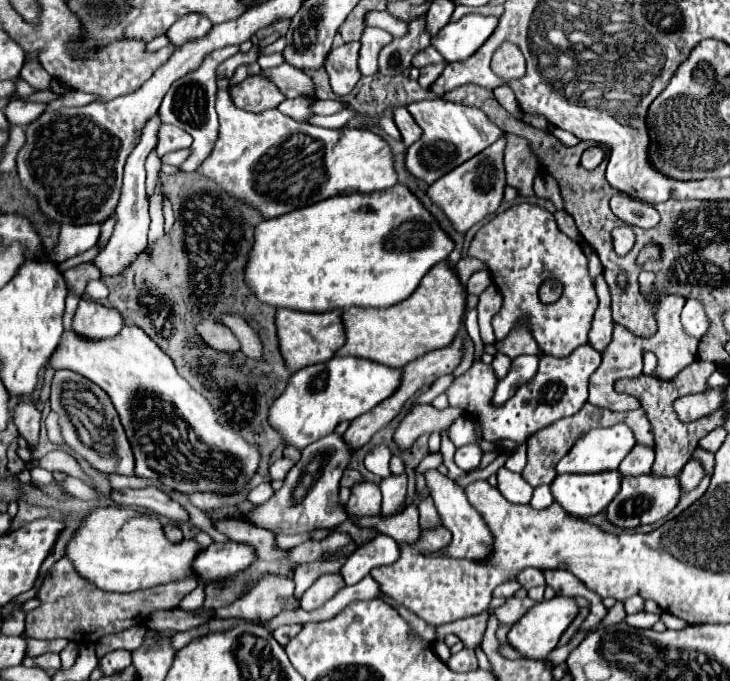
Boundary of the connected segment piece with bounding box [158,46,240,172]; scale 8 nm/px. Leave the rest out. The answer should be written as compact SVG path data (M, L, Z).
M238 46L218 48L216 52L212 52L204 60L204 64L198 70L188 72L186 76L178 78L170 86L170 90L166 92L166 96L162 100L162 106L158 110L158 116L160 116L162 124L178 126L178 128L186 130L194 138L194 142L192 142L192 156L180 166L182 172L194 172L202 164L202 160L206 160L208 152L212 152L212 144L216 142L216 136L218 136L218 114L216 114L216 108L214 108L218 88L216 88L216 76L214 76L214 72L216 72L216 68L218 68L220 62L228 60L230 56L234 56L238 52L240 52Z

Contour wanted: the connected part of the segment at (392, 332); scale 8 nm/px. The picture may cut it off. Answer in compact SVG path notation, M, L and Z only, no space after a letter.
M440 262L428 270L420 280L420 286L408 300L394 304L392 308L350 308L344 310L342 322L346 330L346 342L336 356L356 356L368 358L372 362L402 368L408 362L420 358L426 352L448 346L458 328L466 310L466 290L460 284L454 270L448 262Z

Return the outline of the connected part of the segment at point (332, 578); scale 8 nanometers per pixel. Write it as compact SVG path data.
M324 574L320 576L300 598L302 610L316 610L322 608L332 596L336 596L344 588L342 574Z

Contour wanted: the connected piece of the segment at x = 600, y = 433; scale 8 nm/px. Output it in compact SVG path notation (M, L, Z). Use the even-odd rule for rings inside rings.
M628 426L598 428L582 436L572 450L556 464L558 474L598 474L616 470L634 448L636 440Z

